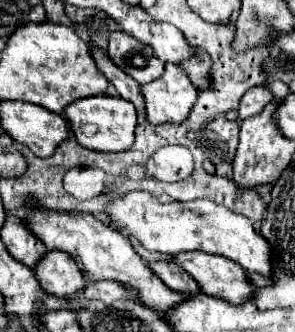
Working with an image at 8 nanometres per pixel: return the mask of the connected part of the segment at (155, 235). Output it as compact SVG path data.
M136 190L124 198L112 200L106 206L106 214L112 224L126 228L126 232L140 240L140 244L148 250L176 256L180 252L200 250L206 254L218 254L238 262L248 272L258 272L266 278L274 278L272 272L272 248L268 240L260 232L252 228L252 222L228 208L208 202L208 200L192 200L192 202L168 202L160 204L148 192Z

